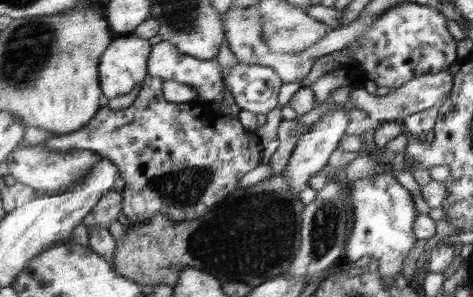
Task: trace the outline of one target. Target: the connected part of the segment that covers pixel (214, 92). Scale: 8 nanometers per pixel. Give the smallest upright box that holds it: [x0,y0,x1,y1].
[149,40,224,103]

